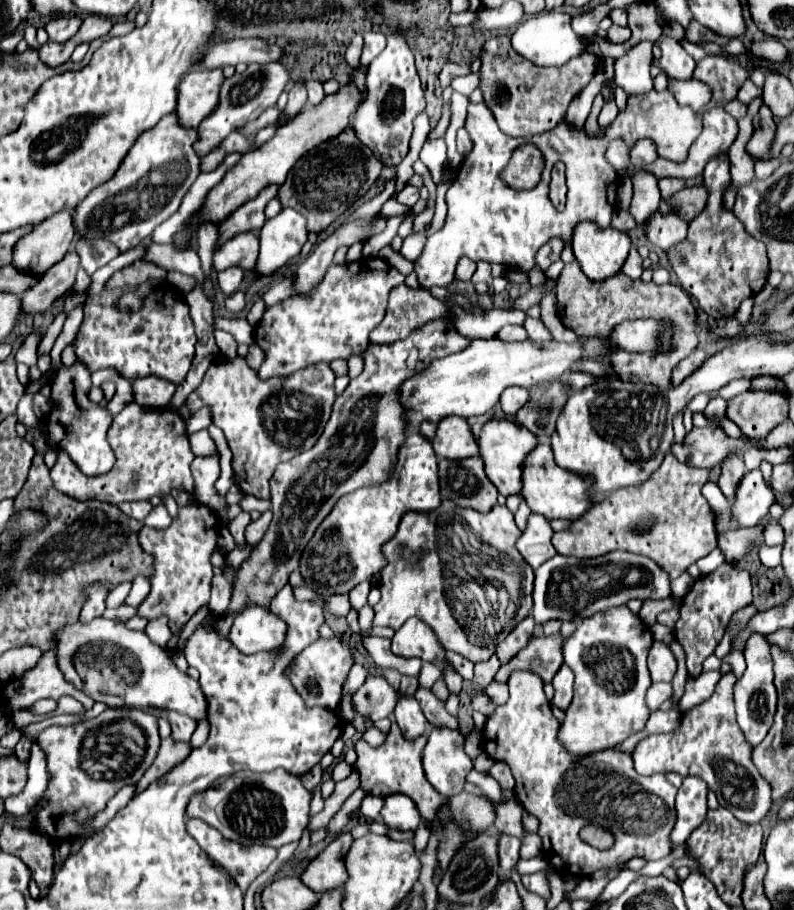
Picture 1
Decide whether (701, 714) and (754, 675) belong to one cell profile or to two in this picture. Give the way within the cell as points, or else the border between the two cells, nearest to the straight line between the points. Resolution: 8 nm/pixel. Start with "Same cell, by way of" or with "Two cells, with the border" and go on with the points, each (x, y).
Two cells, with the border (739, 676), (734, 687), (736, 721), (739, 728), (743, 731), (747, 742), (754, 747)

